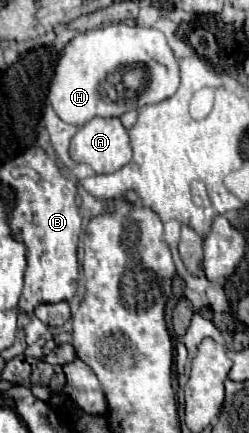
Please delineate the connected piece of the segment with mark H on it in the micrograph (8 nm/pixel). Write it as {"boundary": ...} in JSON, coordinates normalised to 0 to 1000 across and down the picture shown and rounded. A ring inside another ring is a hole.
{"boundary":[[[470,53],[470,58],[430,58],[430,62],[406,62],[406,67],[382,67],[382,72],[333,76],[333,81],[317,81],[317,85],[301,85],[301,90],[261,109],[253,127],[237,132],[237,145],[229,145],[221,178],[213,178],[213,187],[205,187],[205,201],[197,201],[197,219],[189,219],[189,229],[197,229],[205,247],[213,247],[213,256],[221,256],[221,261],[261,279],[261,284],[285,284],[285,289],[325,293],[325,289],[341,289],[341,284],[349,284],[357,275],[373,275],[373,270],[478,270],[478,266],[494,266],[494,261],[510,261],[510,256],[526,256],[526,252],[550,252],[550,247],[574,247],[574,242],[598,242],[598,238],[663,233],[671,224],[687,224],[687,219],[711,210],[711,201],[719,201],[719,141],[711,141],[711,132],[703,132],[695,113],[679,109],[679,99],[671,99],[663,81],[655,81],[647,72],[631,72],[631,67],[550,62],[550,58],[542,58],[542,62],[518,62],[518,58],[502,58],[502,53]],[[518,155],[566,155],[566,159],[582,164],[574,201],[558,201],[558,206],[502,206],[502,215],[470,215],[462,173],[470,173],[470,164],[486,164],[486,173],[494,173],[494,159],[518,159]]]}

